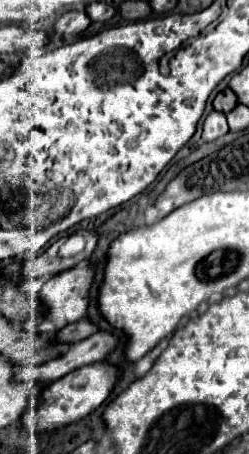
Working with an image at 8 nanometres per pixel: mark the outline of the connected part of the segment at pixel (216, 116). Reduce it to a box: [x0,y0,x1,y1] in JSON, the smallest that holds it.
[203,110,229,142]

